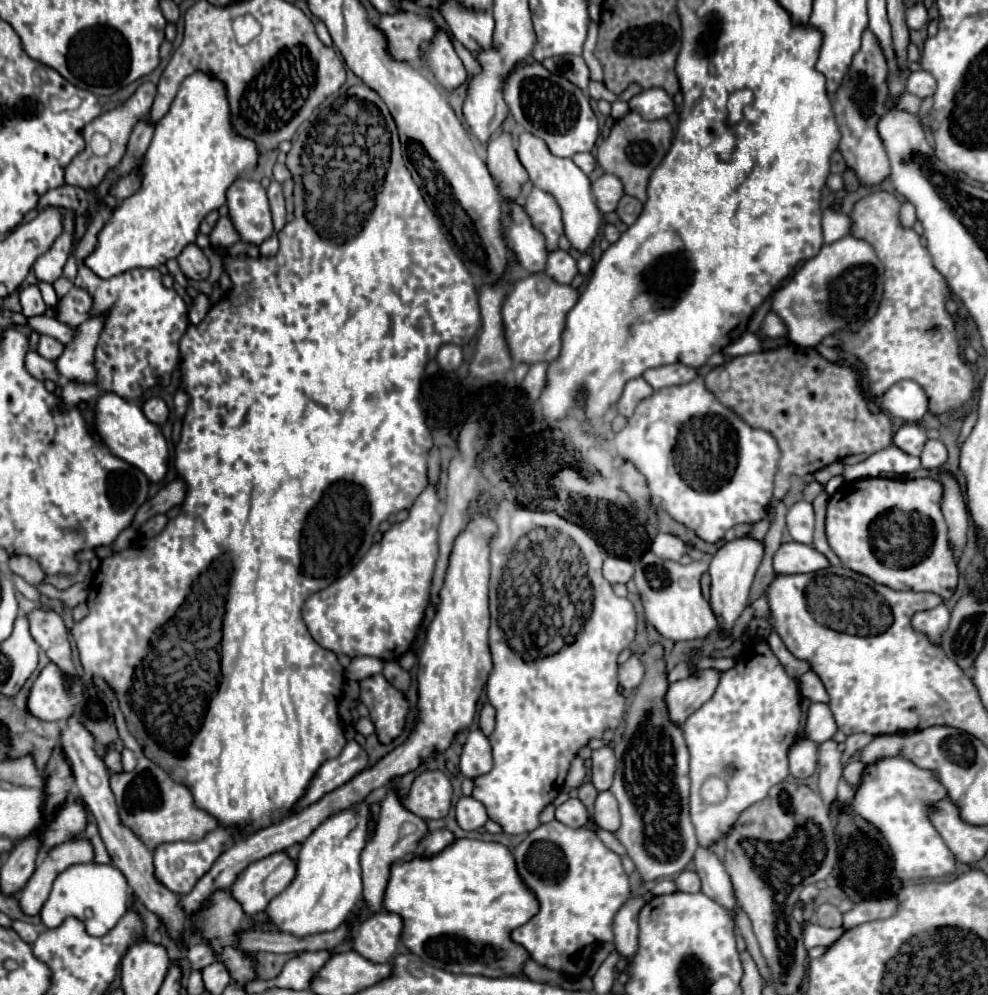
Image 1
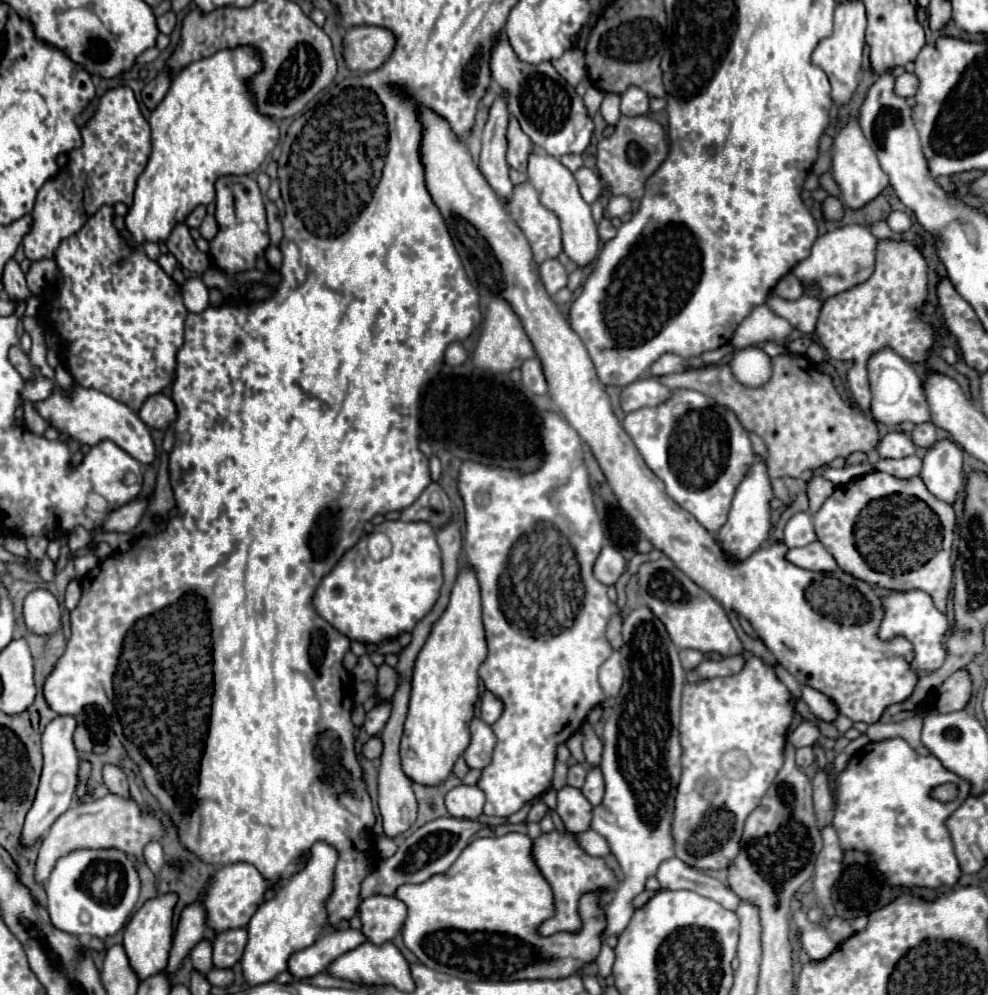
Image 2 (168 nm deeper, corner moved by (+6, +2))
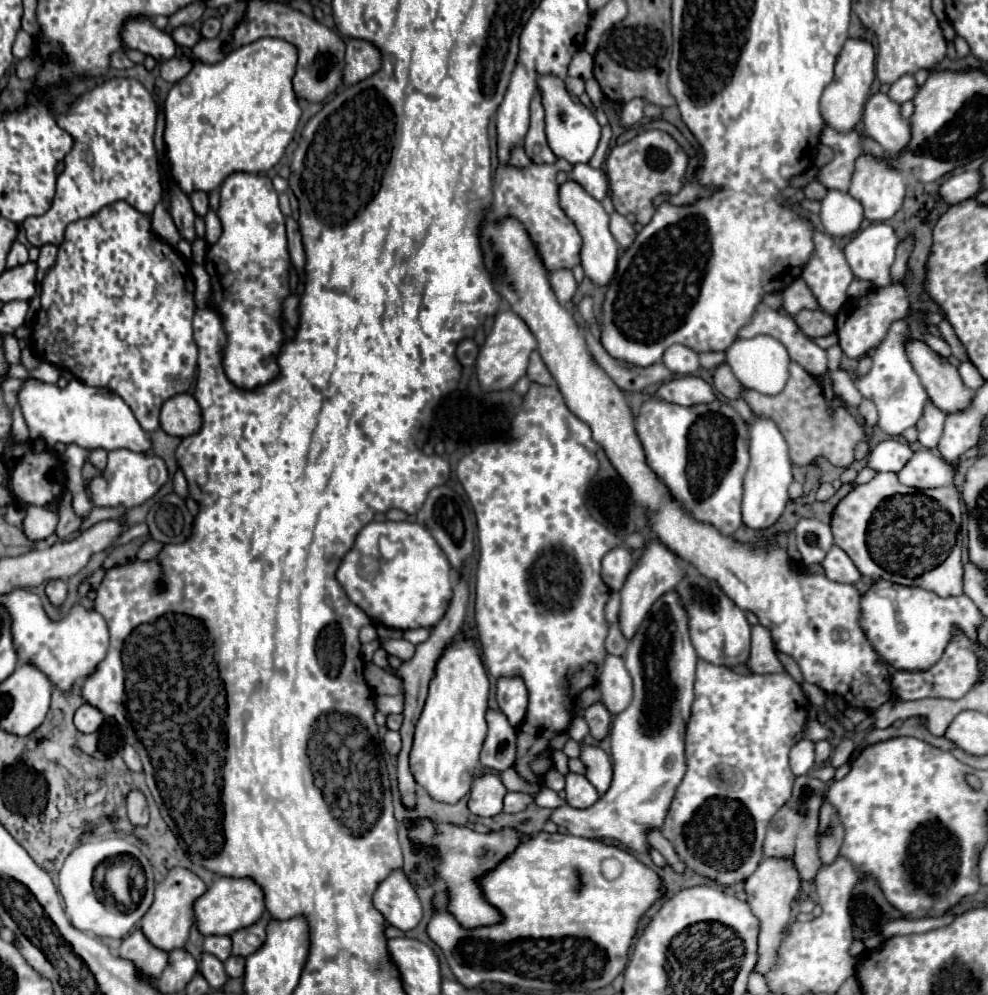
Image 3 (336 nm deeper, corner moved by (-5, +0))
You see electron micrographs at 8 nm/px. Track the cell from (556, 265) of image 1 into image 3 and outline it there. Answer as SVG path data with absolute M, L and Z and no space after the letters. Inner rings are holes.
M567 268L555 270L555 272L549 274L549 280L551 280L551 286L553 286L559 302L561 304L567 304L573 298L575 288L577 288L577 282L575 282L571 270L567 270Z

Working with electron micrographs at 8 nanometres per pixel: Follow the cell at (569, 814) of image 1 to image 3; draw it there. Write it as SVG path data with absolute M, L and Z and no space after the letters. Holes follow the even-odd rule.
M573 772L567 774L565 792L567 792L567 804L573 806L573 808L581 808L581 810L589 808L599 798L599 794L593 788L593 784L585 776L573 774Z

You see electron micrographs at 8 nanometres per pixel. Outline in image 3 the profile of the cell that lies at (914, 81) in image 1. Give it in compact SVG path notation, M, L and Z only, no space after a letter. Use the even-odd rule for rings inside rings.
M901 76L901 78L891 86L889 98L895 100L897 104L903 104L903 102L907 102L907 100L913 100L915 94L917 94L917 90L919 90L919 86L917 86L917 82L915 82L913 76Z

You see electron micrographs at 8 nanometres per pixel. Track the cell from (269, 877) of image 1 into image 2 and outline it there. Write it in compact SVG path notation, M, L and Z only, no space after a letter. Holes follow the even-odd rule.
M236 862L236 864L218 868L210 876L204 896L202 896L202 906L206 910L206 926L214 932L222 932L230 928L244 928L250 922L256 908L262 904L266 888L268 888L268 882L260 876L260 872L252 864Z

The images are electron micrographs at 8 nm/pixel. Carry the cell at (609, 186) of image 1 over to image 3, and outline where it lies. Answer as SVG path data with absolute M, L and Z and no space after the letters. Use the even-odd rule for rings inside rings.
M575 164L569 178L579 182L599 202L607 196L609 182L607 182L607 174L601 168L591 168L589 164Z

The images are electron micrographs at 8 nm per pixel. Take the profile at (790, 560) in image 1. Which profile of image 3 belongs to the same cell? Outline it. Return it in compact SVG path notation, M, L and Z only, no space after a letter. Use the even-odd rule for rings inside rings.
M833 546L829 550L829 554L823 558L821 566L825 570L825 576L829 580L835 580L835 582L855 584L861 578L861 572L855 568L851 558L839 546Z

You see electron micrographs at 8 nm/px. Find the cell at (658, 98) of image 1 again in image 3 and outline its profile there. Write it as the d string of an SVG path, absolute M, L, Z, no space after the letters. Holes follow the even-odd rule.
M633 98L631 102L627 102L625 106L623 106L623 110L621 110L621 124L623 126L633 126L633 124L637 124L645 114L643 114L643 106L645 106L645 102L641 100L641 98Z

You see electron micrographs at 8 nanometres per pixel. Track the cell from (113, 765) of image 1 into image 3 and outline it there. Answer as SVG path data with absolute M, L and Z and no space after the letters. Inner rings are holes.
M131 790L127 796L127 816L129 822L133 826L143 826L149 822L149 808L147 808L147 800L139 790Z

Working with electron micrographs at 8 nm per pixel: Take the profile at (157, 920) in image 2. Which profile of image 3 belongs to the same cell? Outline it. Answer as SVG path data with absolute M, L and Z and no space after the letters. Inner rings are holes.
M173 868L165 876L165 880L161 884L157 884L155 902L151 904L147 914L141 918L141 932L145 934L145 938L149 938L149 942L153 942L153 946L157 946L159 950L165 950L165 952L183 948L189 938L191 924L193 924L193 904L205 892L205 888L207 886L203 884L203 880L197 874L193 874L185 868Z

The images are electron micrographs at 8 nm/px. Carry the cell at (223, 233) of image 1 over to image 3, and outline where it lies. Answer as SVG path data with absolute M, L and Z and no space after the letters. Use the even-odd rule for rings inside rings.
M213 210L205 216L205 224L207 224L207 236L205 236L207 244L215 244L221 236L221 222Z

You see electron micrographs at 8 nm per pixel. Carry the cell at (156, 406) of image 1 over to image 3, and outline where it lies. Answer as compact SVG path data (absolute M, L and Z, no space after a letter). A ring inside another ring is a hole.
M177 394L163 402L161 416L159 416L161 428L171 436L191 436L201 426L201 410L199 404L191 394Z

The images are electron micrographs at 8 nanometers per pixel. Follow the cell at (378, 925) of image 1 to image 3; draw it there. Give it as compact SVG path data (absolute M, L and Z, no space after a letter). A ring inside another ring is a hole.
M403 870L391 872L375 890L373 906L383 914L387 924L407 932L423 918L421 902Z

